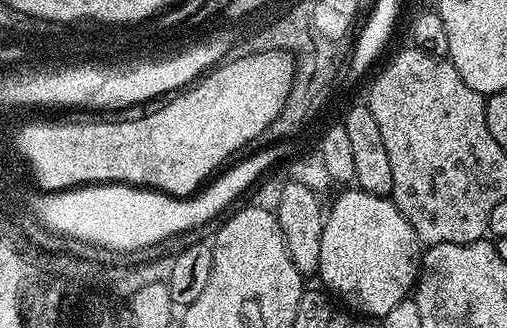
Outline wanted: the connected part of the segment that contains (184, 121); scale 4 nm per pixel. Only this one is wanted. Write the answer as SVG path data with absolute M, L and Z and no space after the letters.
M256 52L242 55L236 60L228 59L212 67L194 86L172 95L168 99L172 100L164 108L159 108L156 112L148 111L135 122L111 122L106 118L100 118L96 124L27 122L27 131L19 138L19 144L22 145L23 152L30 156L35 172L38 172L35 184L48 188L46 191L54 194L60 192L62 186L76 180L124 177L131 182L161 186L161 190L168 194L194 193L208 179L205 174L205 160L220 160L226 165L234 152L241 151L250 140L257 139L270 124L272 127L278 121L285 100L290 96L288 84L292 84L293 57L258 56Z

